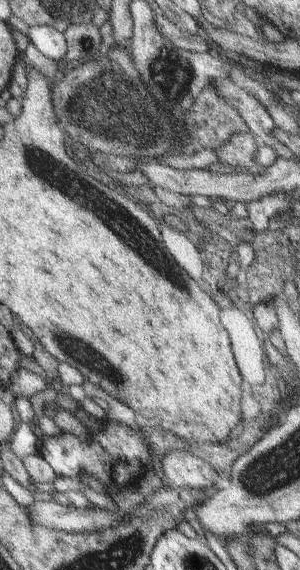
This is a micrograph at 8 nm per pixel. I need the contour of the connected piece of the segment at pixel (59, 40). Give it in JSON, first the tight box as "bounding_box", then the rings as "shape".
{"bounding_box":[29,26,69,64],"shape":[[[53,26],[29,27],[31,42],[46,56],[60,64],[67,62],[69,41],[65,32]]]}

